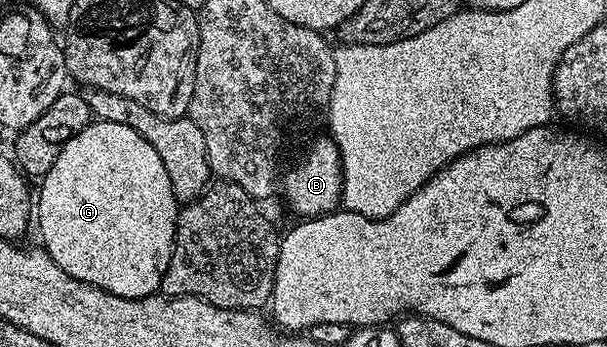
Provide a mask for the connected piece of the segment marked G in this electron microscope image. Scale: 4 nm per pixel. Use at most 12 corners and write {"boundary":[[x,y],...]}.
{"boundary":[[94,119],[35,228],[71,278],[154,295],[179,205],[163,158]]}

